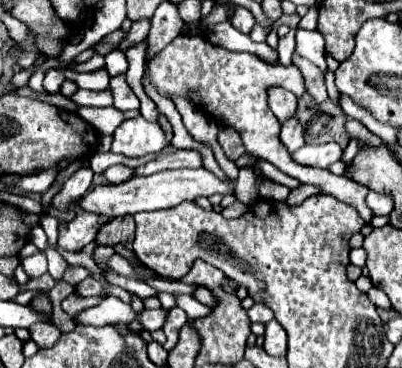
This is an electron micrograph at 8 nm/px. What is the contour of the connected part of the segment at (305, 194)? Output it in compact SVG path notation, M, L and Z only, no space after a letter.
M301 184L299 188L295 188L295 190L289 194L286 203L289 206L299 206L303 200L307 200L309 196L319 194L319 192L321 192L321 190L319 190L317 186L311 186L311 184Z

